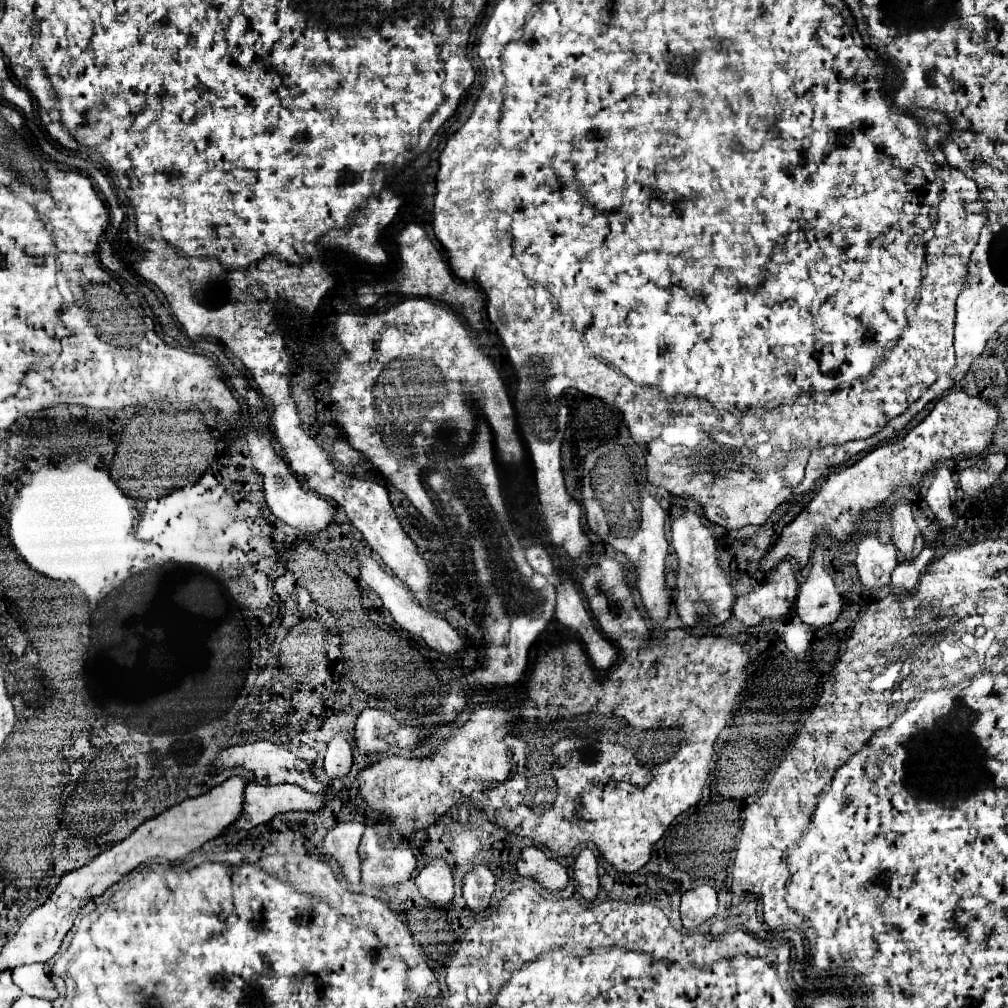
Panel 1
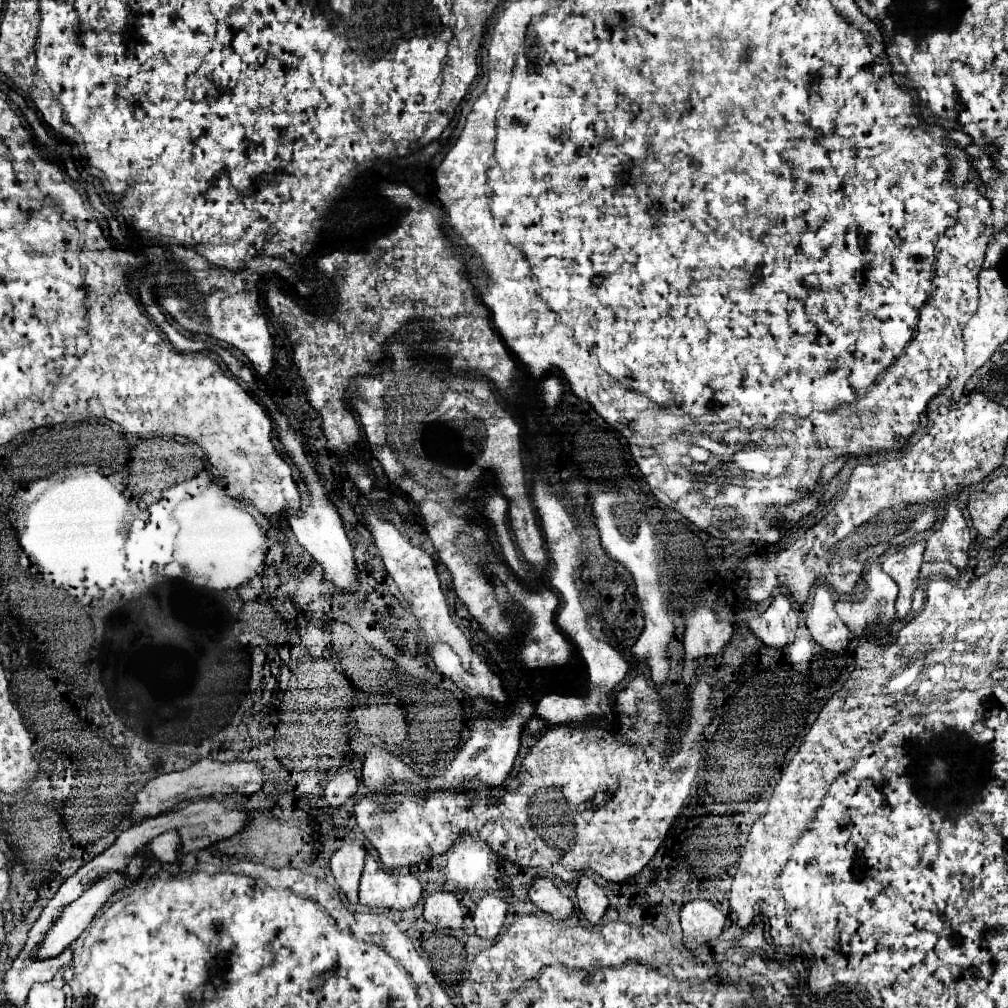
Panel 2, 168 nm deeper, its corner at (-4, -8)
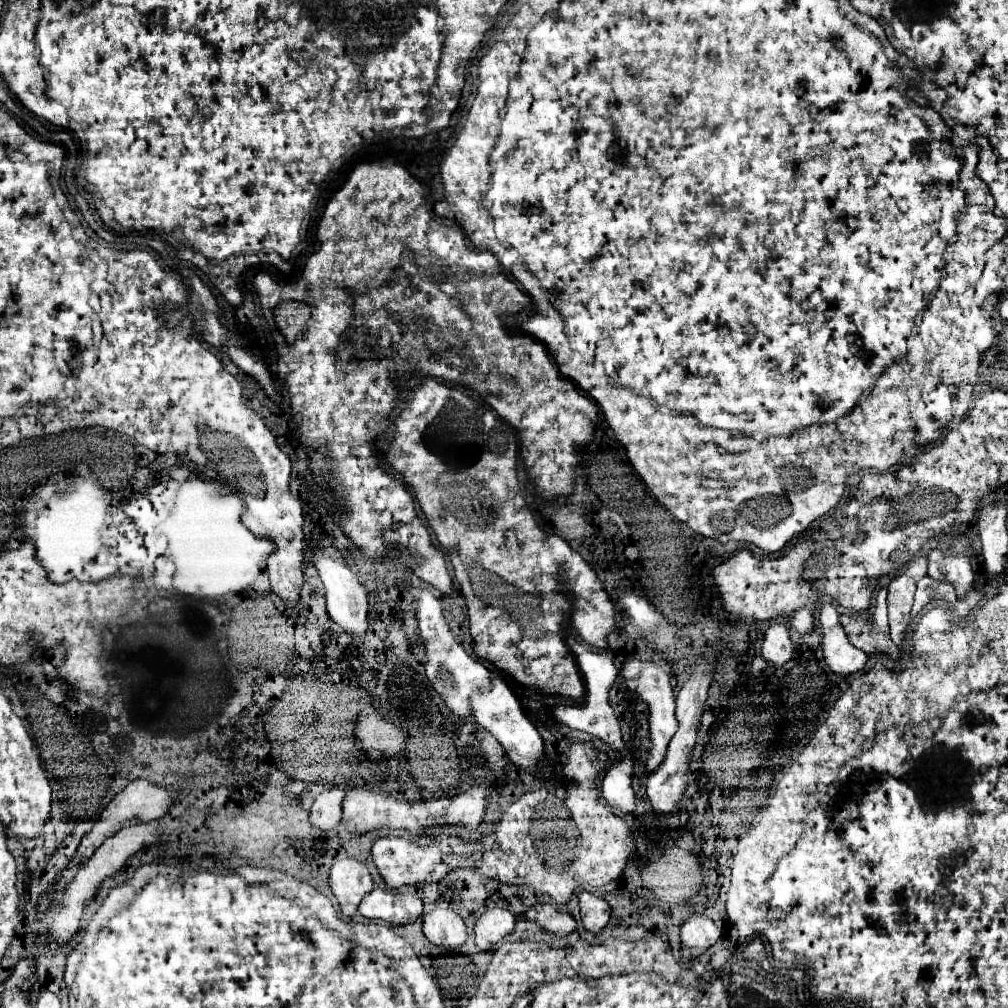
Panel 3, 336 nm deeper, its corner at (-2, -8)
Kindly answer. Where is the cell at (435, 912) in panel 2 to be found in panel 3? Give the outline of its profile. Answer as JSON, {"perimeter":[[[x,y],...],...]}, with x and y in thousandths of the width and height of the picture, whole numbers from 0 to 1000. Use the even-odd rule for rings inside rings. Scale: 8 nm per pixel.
{"perimeter":[[[431,903],[421,909],[421,927],[440,944],[450,944],[462,935],[460,913],[450,903]]]}

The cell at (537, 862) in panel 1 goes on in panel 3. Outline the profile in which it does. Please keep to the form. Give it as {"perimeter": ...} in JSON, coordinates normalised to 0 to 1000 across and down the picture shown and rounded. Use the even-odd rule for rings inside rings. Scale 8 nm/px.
{"perimeter":[[[534,897],[534,899],[528,899],[522,907],[520,907],[522,913],[534,917],[534,921],[542,923],[542,925],[548,925],[550,929],[563,929],[565,925],[571,923],[571,913],[565,909],[565,907],[558,907],[554,905],[550,899],[546,897]]]}

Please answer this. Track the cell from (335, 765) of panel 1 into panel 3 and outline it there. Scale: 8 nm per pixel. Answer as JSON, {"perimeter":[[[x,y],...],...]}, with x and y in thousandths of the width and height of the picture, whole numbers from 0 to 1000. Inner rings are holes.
{"perimeter":[[[323,784],[312,794],[312,821],[325,825],[337,817],[341,788],[341,784]]]}

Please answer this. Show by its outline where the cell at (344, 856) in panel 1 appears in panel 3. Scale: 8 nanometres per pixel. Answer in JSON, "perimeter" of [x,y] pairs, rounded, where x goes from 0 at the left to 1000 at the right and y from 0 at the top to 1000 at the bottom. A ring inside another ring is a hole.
{"perimeter":[[[337,853],[327,863],[327,883],[333,889],[343,911],[349,911],[353,907],[355,897],[359,895],[363,885],[367,887],[369,881],[371,875],[365,867],[365,861],[355,853]]]}

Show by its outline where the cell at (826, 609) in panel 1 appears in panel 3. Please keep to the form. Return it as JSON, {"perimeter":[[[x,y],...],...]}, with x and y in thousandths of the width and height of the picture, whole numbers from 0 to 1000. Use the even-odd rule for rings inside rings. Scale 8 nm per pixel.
{"perimeter":[[[817,597],[812,609],[813,623],[815,623],[815,643],[817,643],[817,655],[821,663],[831,671],[843,671],[847,667],[853,667],[861,655],[859,647],[847,643],[831,615],[831,607],[823,597]]]}

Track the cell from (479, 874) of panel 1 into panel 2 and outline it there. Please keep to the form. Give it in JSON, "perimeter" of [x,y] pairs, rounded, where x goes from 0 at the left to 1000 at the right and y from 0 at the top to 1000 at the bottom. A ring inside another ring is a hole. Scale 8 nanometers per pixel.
{"perimeter":[[[480,887],[472,899],[470,905],[470,917],[472,917],[472,927],[478,931],[492,931],[502,909],[504,897],[496,893],[490,887]]]}

